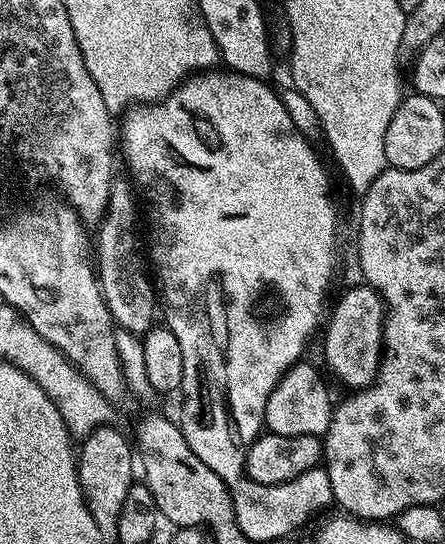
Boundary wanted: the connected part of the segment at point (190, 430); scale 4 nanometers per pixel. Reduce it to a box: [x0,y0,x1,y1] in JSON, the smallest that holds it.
[120,71,338,485]

